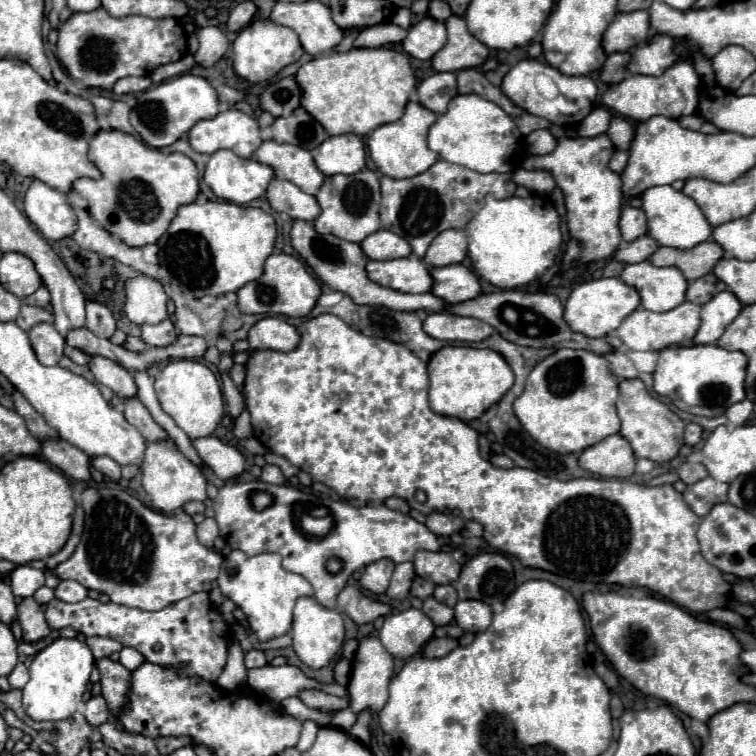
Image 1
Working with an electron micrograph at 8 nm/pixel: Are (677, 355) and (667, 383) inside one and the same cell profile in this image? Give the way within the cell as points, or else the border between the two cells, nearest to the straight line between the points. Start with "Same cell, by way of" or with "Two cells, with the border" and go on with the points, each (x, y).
Same cell, by way of (670, 368)

